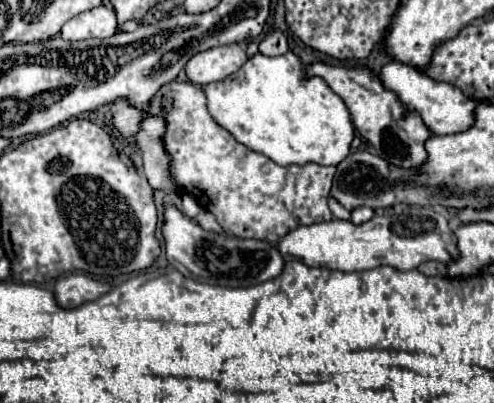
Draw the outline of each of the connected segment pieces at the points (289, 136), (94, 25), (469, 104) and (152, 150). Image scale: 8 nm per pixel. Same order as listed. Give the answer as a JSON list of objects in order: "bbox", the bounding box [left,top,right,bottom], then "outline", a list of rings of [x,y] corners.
[{"bbox":[204,52,354,166],"outline":[[[256,52],[252,58],[246,60],[246,64],[238,72],[234,72],[226,80],[206,84],[204,92],[208,98],[208,112],[218,126],[228,130],[236,142],[268,156],[280,166],[308,164],[308,162],[316,162],[322,166],[330,164],[336,166],[350,154],[354,126],[344,100],[336,92],[332,92],[322,78],[318,76],[308,78],[306,66],[294,52],[286,52],[274,58]]]},{"bbox":[60,6,118,42],"outline":[[[98,6],[68,20],[62,26],[60,36],[64,40],[74,42],[74,40],[86,40],[86,38],[108,38],[116,34],[116,30],[118,30],[118,24],[116,24],[114,10],[106,6]]]},{"bbox":[378,62,478,134],"outline":[[[388,62],[382,66],[378,80],[390,92],[394,92],[406,112],[418,112],[422,122],[432,134],[456,134],[468,130],[474,124],[474,108],[478,102],[464,96],[458,88],[446,82],[436,82],[418,72],[416,68],[402,62]]]},{"bbox":[136,116,176,192],"outline":[[[148,116],[142,122],[142,130],[136,136],[138,146],[142,150],[142,158],[144,158],[144,176],[148,178],[148,184],[152,188],[158,190],[166,190],[166,192],[176,192],[176,184],[170,178],[170,168],[168,168],[168,154],[162,146],[160,136],[164,134],[164,120],[162,118],[154,118]]]}]

